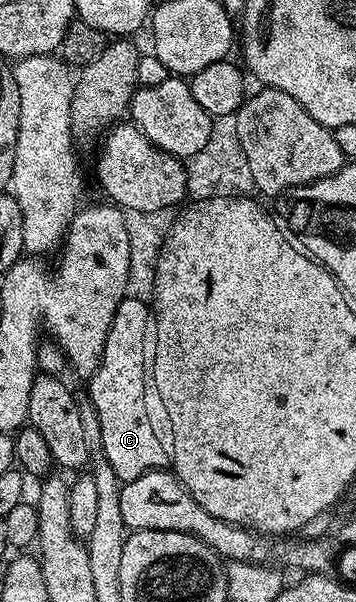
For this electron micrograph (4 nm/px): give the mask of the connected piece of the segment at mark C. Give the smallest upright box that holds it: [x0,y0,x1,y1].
[89,295,172,482]

